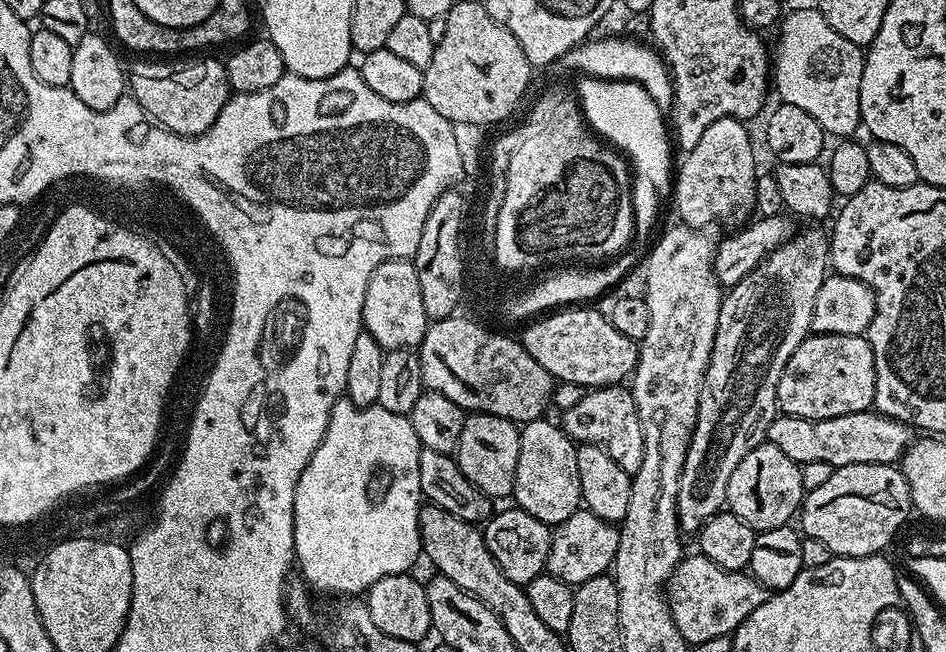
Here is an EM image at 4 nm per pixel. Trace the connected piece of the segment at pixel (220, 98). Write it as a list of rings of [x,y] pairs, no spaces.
[[[155,59],[137,60],[133,68],[127,69],[126,84],[155,123],[179,136],[197,136],[214,126],[230,95],[228,70],[221,61],[192,60],[172,72],[170,65],[155,64]]]

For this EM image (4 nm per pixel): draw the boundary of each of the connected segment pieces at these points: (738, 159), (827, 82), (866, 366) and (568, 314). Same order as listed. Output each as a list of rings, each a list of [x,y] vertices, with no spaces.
[[[732,116],[718,118],[714,126],[706,126],[706,134],[698,138],[698,146],[690,150],[674,176],[676,212],[690,228],[707,229],[707,224],[728,220],[743,208],[751,209],[758,169],[752,153],[752,140],[748,137],[745,121]]]
[[[819,7],[796,8],[792,13],[785,15],[779,21],[780,54],[775,55],[774,62],[774,92],[780,95],[779,99],[790,106],[798,106],[806,110],[822,125],[825,133],[832,132],[836,138],[848,138],[852,131],[861,127],[860,118],[860,87],[862,86],[862,70],[864,69],[864,52],[861,45],[850,42],[826,22]]]
[[[810,334],[790,354],[790,362],[786,362],[782,378],[778,378],[776,403],[783,415],[825,420],[869,411],[875,393],[874,350],[870,350],[867,335]]]
[[[572,306],[533,319],[522,335],[530,358],[545,368],[553,381],[577,383],[587,390],[627,381],[635,372],[638,359],[637,341],[626,338],[626,334],[618,334],[603,311],[595,312],[590,307]]]

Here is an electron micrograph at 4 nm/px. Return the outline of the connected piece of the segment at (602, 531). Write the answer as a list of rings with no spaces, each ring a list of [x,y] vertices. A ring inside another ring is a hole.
[[[581,510],[570,514],[566,522],[552,528],[547,575],[573,586],[590,578],[605,575],[611,569],[614,558],[618,554],[619,537],[620,529],[617,525],[607,524],[605,520],[590,511]]]

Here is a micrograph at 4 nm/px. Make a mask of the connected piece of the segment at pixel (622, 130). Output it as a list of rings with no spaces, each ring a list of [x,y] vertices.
[[[587,76],[581,80],[576,96],[584,119],[598,136],[624,153],[631,164],[633,233],[637,241],[644,240],[651,234],[664,200],[672,194],[672,144],[663,111],[638,83]]]

